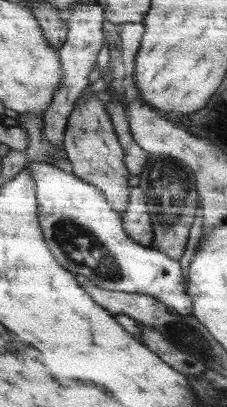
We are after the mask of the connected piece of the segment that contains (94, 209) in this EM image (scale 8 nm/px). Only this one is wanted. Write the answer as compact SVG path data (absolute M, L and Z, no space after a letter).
M29 162L29 175L37 183L38 219L44 231L45 241L60 265L75 276L87 276L97 286L108 291L141 292L157 298L167 309L172 307L177 314L191 315L194 301L186 293L179 261L173 261L173 258L167 257L157 249L141 245L131 239L126 233L126 228L121 225L119 213L109 207L110 202L105 201L106 194L101 193L98 186L83 181L83 178L75 176L68 168L47 162Z

